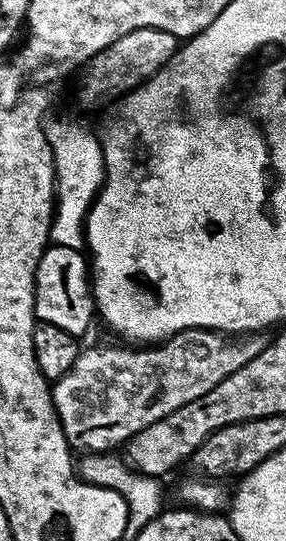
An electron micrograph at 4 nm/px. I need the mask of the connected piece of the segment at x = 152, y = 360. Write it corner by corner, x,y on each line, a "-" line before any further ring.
206,326
186,328
154,346
87,348
51,388
51,401
67,445
76,453
111,452
126,445
145,426
173,414
181,406
209,394
217,382
257,358
269,340
263,334
238,338
212,332

